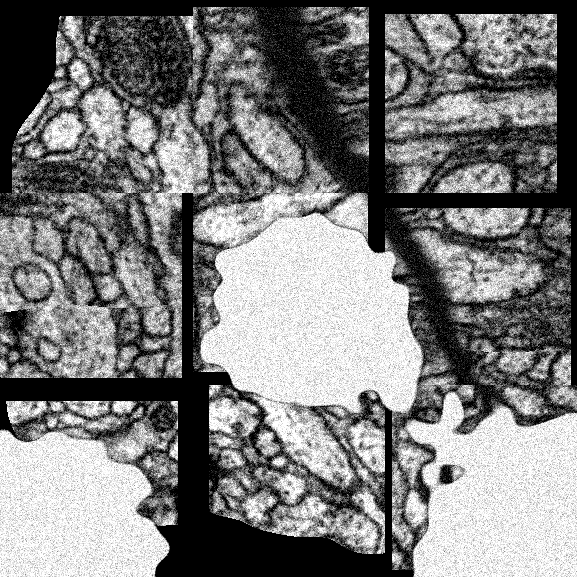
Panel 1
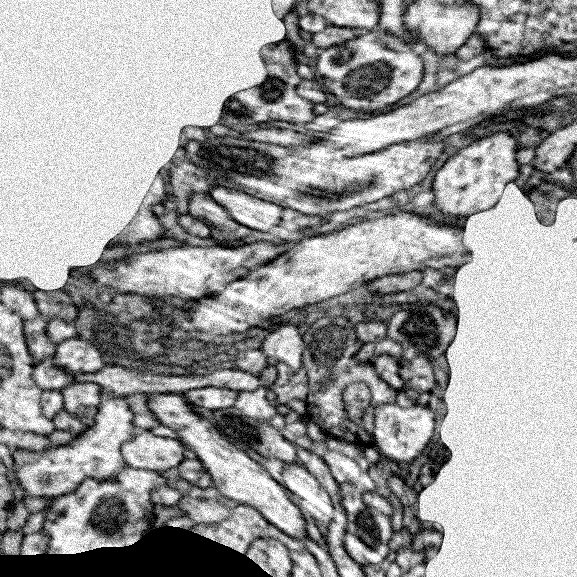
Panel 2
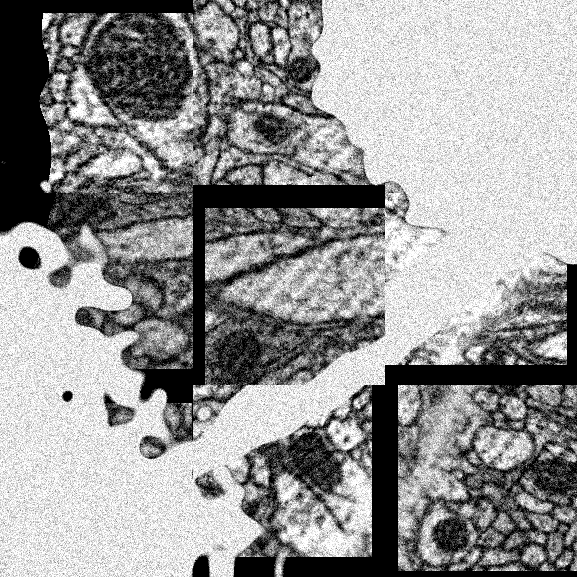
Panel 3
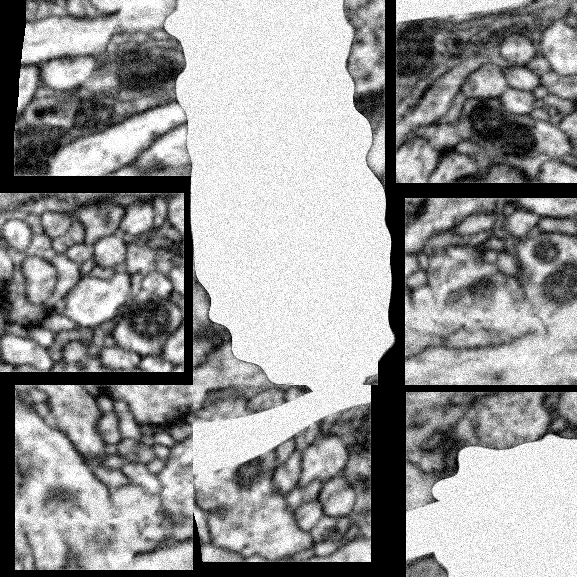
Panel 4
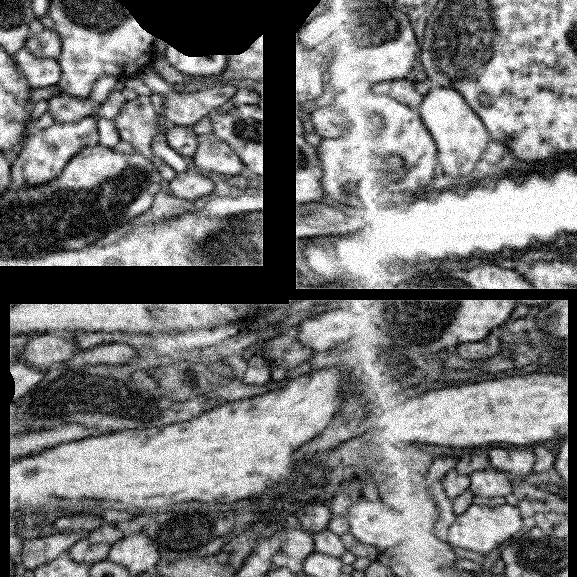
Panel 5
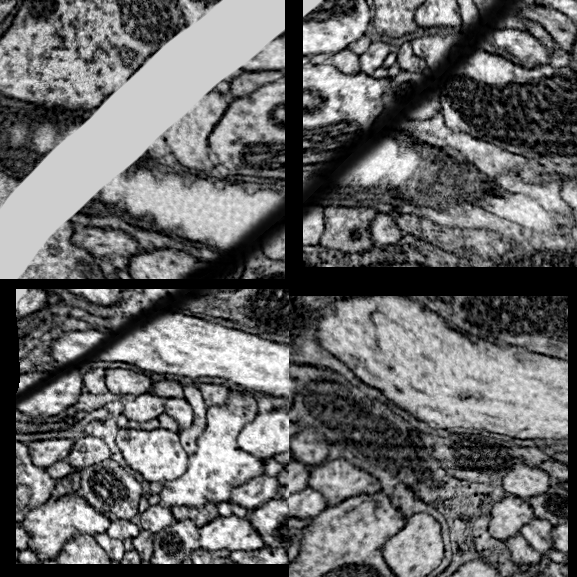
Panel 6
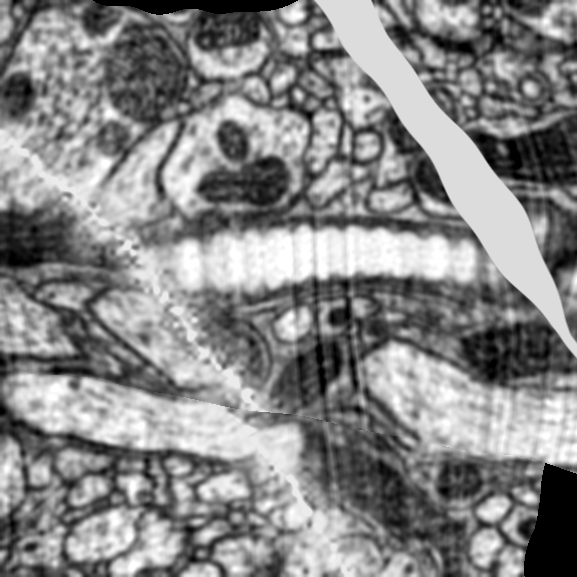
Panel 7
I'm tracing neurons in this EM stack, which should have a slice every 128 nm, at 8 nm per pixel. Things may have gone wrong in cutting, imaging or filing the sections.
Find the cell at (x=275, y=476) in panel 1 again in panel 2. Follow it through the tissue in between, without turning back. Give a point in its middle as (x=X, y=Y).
(x=201, y=511)

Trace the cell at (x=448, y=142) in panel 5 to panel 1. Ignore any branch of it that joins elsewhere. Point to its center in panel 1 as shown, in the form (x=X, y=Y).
(x=441, y=32)

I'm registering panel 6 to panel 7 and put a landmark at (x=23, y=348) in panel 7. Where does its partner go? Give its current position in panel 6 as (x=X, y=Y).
(x=77, y=300)

